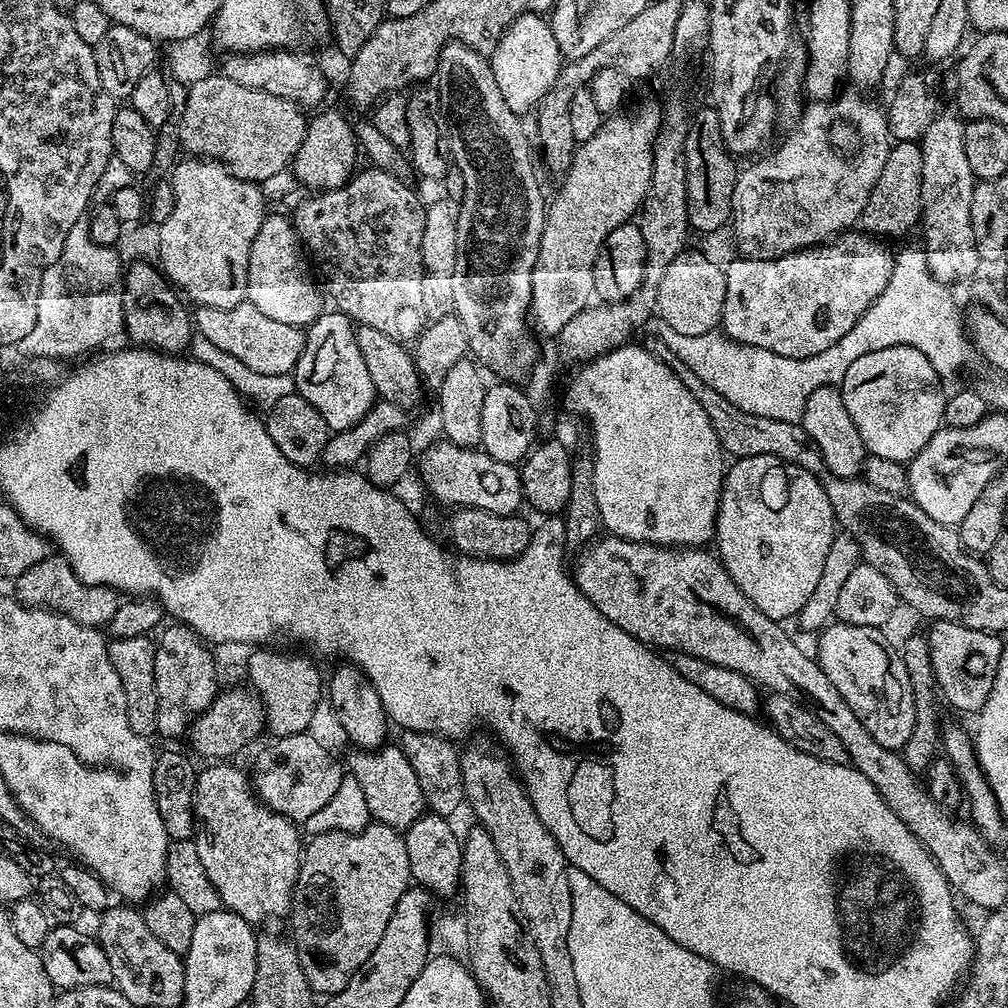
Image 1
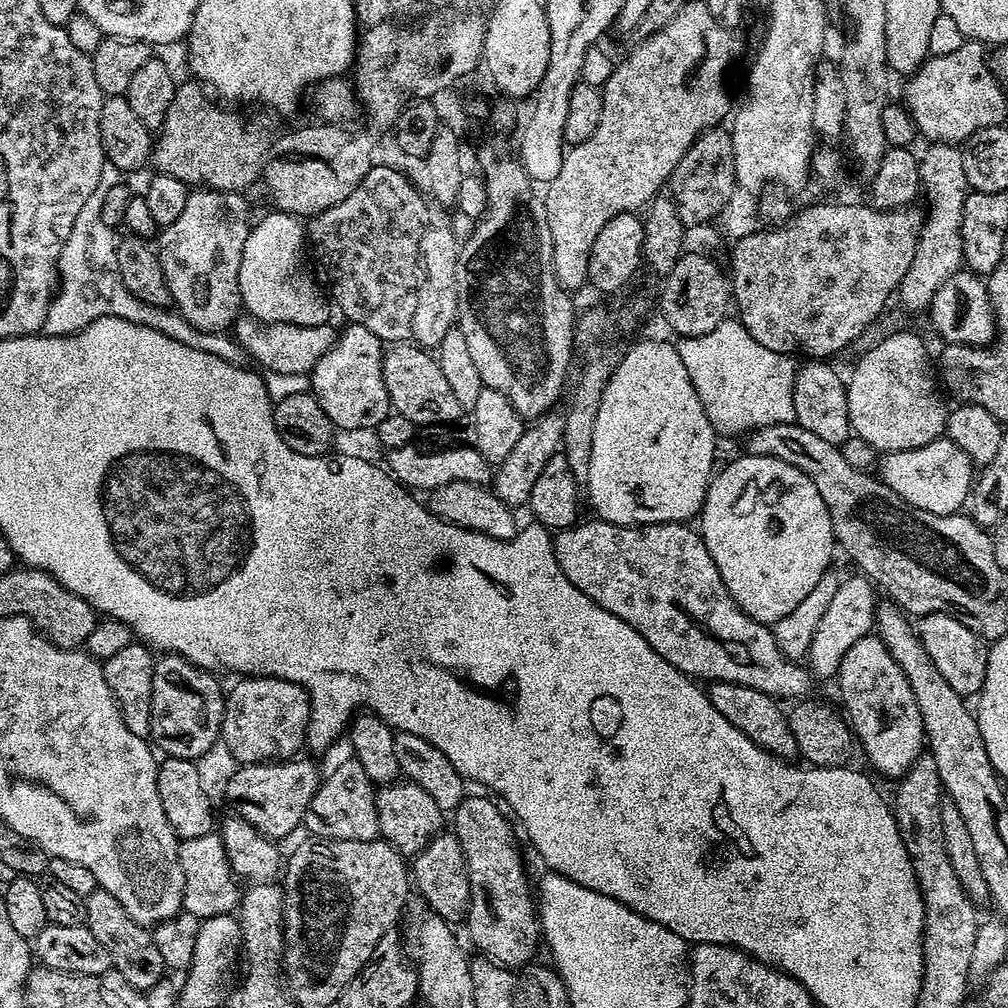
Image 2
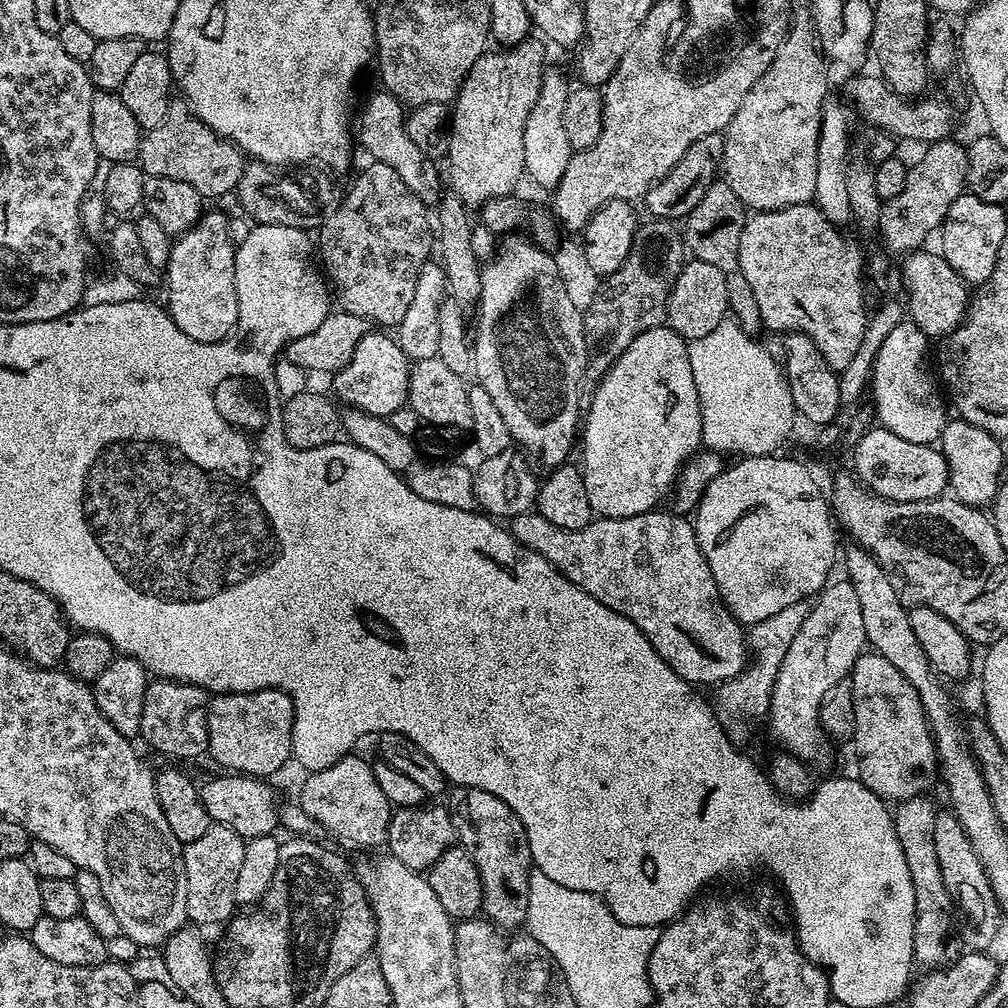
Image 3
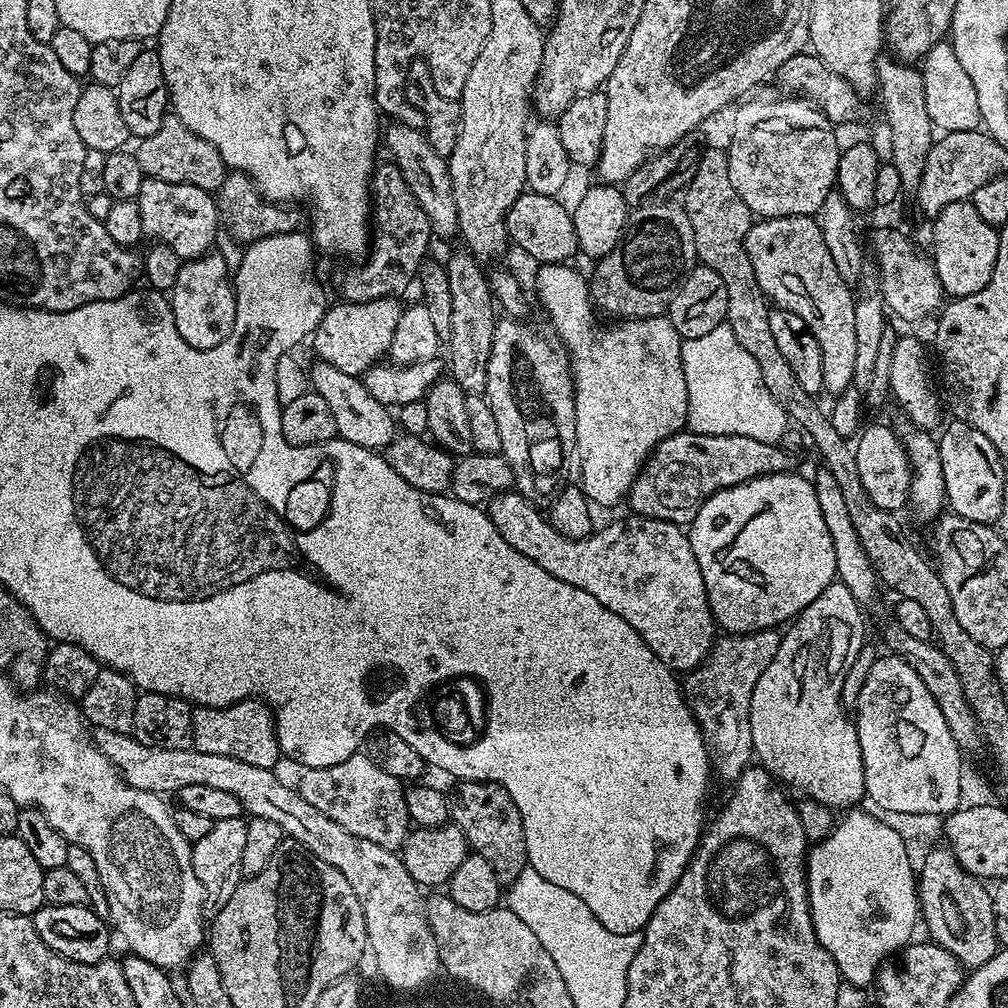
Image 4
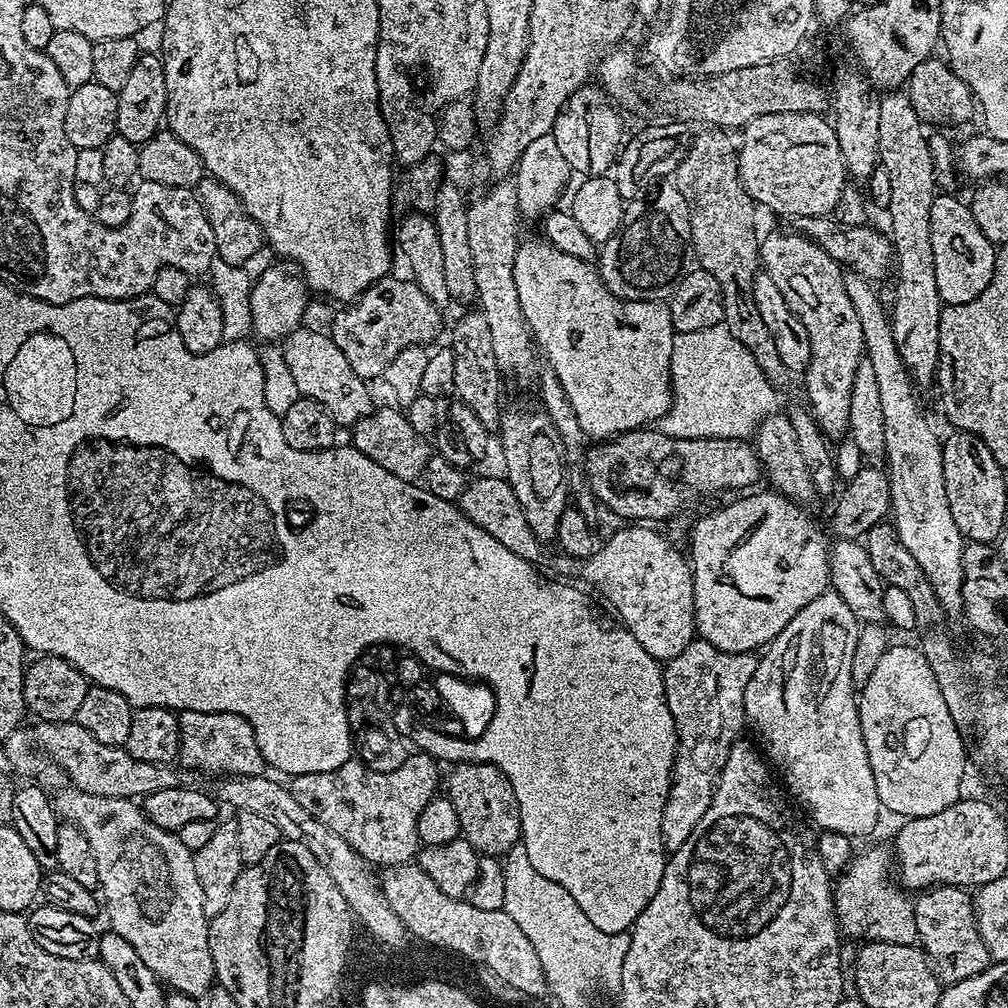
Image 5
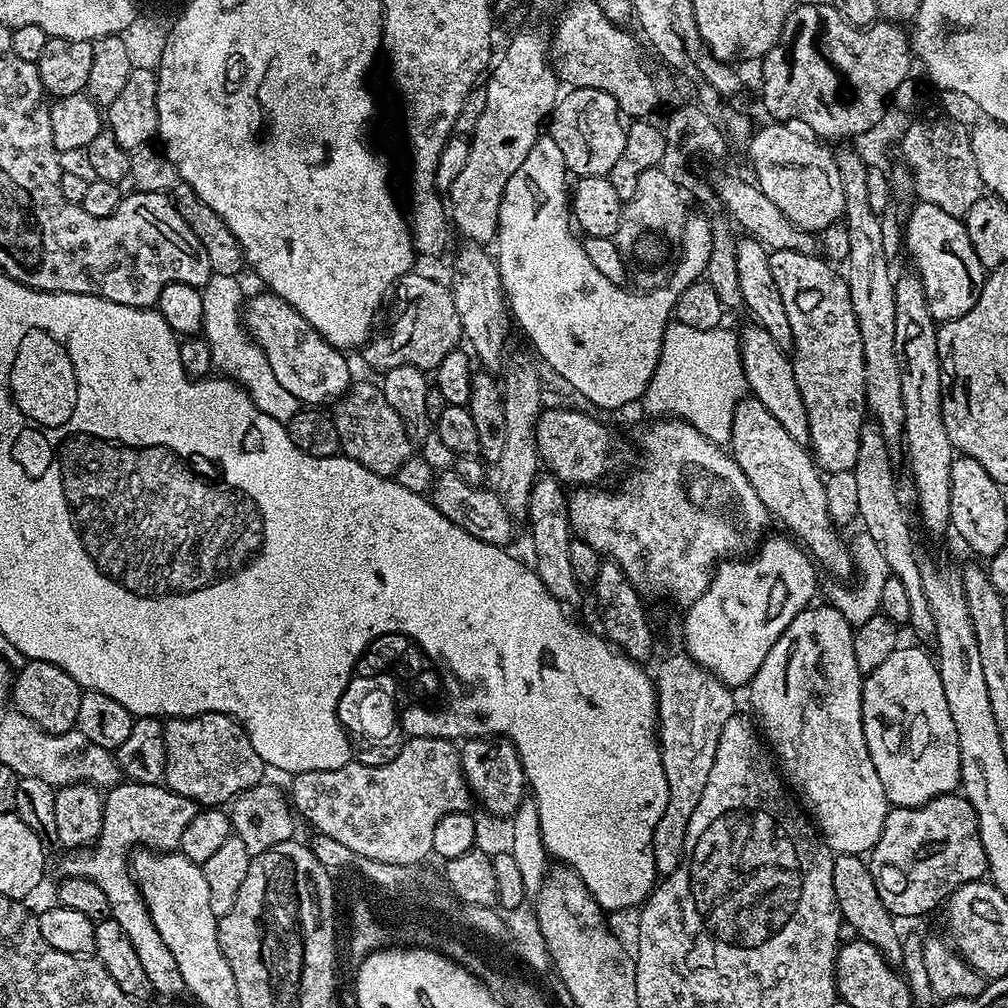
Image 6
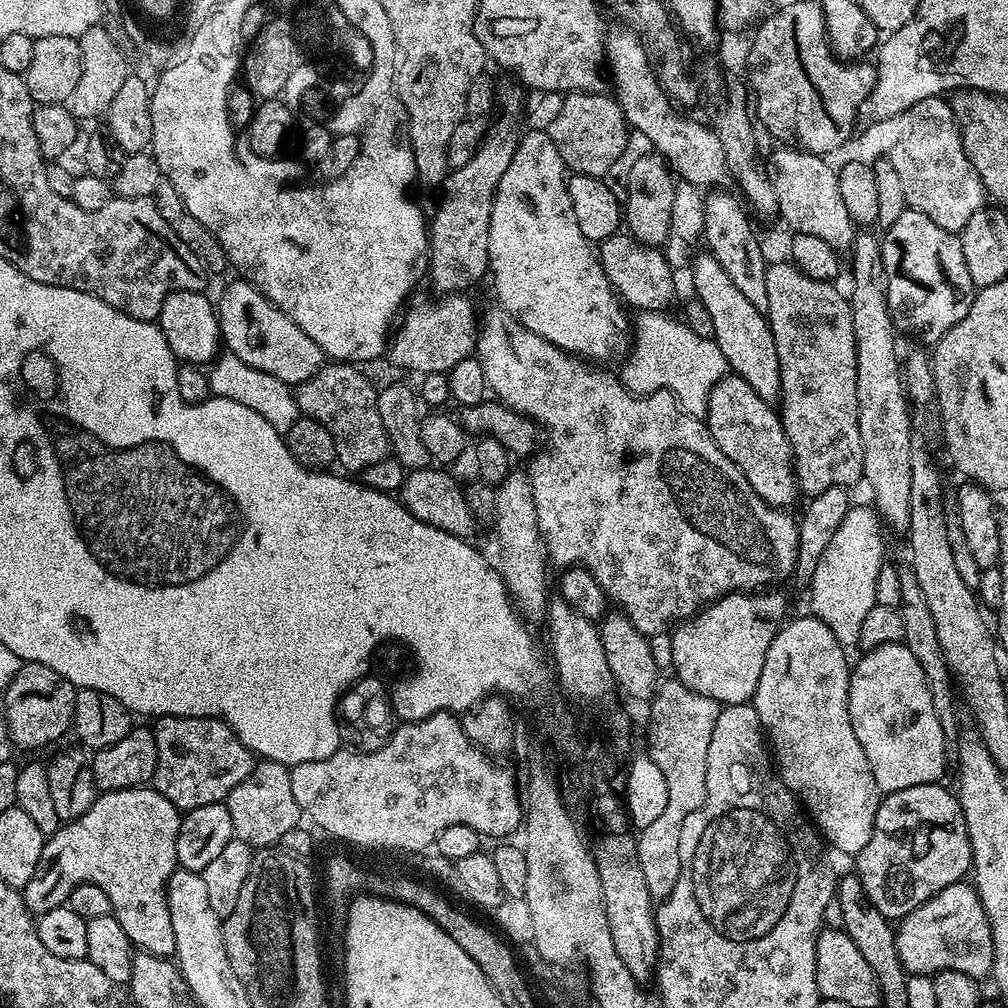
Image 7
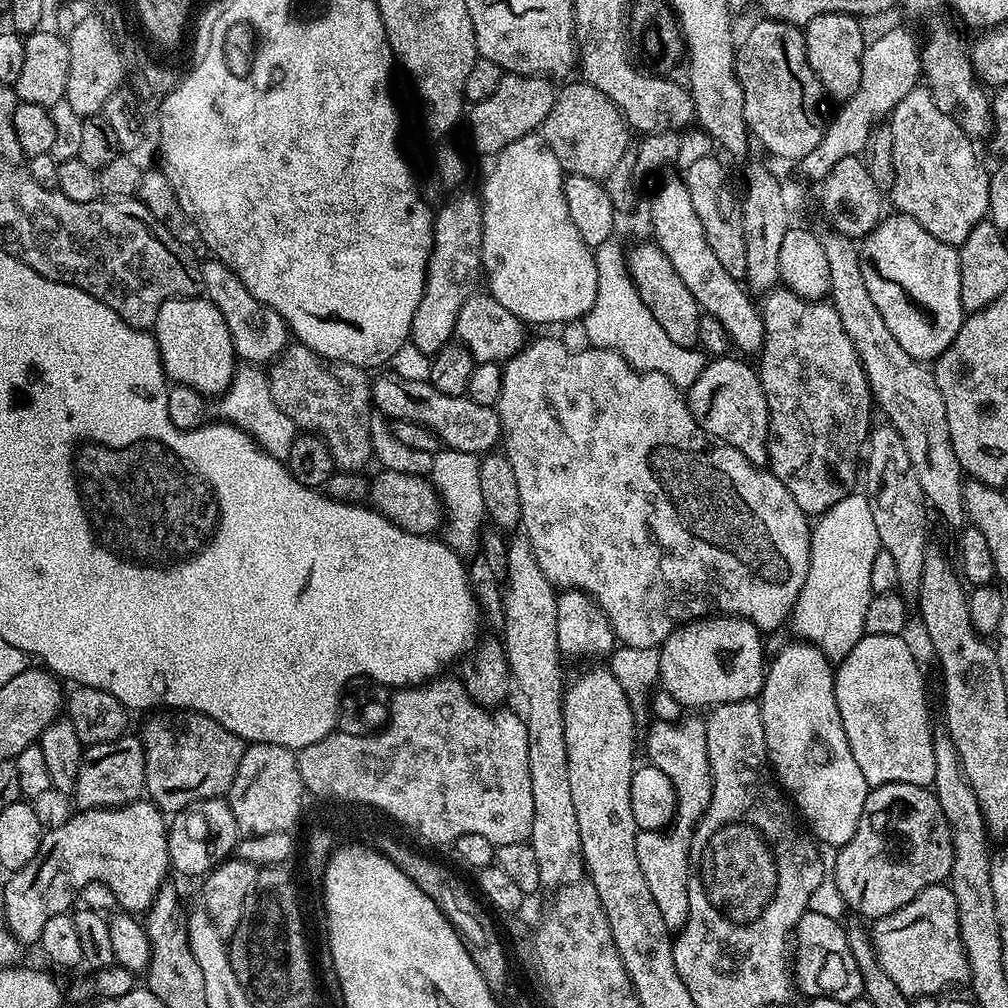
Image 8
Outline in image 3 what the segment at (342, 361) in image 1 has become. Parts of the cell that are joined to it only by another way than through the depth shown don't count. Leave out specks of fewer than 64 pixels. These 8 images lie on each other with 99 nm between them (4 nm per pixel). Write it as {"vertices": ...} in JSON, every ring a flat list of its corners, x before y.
{"vertices":[[368,330,365,331,362,342,354,346,350,362,346,362,346,366,335,373,336,392,345,400,348,408,357,408,371,416,386,418,408,403,409,371,410,361,393,337,384,330]]}

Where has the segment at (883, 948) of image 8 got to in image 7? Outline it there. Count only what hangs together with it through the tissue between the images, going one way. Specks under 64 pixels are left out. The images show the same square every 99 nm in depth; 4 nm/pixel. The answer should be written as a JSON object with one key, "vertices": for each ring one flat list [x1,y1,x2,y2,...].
{"vertices":[[961,882,938,890,918,906,896,928,898,958,913,977,931,978,942,970,958,970,978,982,992,970,994,942,986,910,971,883]]}

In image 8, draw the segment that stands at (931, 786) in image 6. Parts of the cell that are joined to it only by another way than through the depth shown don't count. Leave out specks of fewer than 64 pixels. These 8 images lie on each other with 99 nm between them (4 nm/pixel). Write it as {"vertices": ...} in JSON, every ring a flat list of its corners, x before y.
{"vertices":[[865,634,854,646,854,650,850,650,850,654,846,654,846,658,839,661,834,668,836,673,834,694,838,698,838,714,842,714,842,730,846,730,846,742,850,742,850,754,854,754,854,762,858,762,858,770,862,770,862,778,866,778,869,789,883,784,913,784,926,788,934,782,934,746,932,745,934,725,928,721,928,696,924,693,924,676,920,673,920,664,916,661,911,646,904,639,903,635]]}

